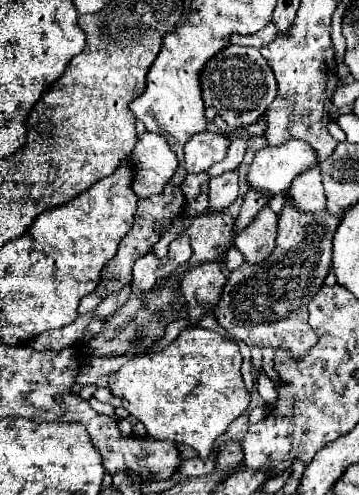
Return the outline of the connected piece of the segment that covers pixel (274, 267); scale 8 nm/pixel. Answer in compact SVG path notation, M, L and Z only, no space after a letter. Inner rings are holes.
M285 196L279 214L279 234L273 254L257 266L241 266L229 274L223 298L215 308L217 322L225 332L247 346L285 348L293 360L303 360L317 344L317 336L307 324L307 304L323 286L331 268L331 240L343 214L303 212Z

